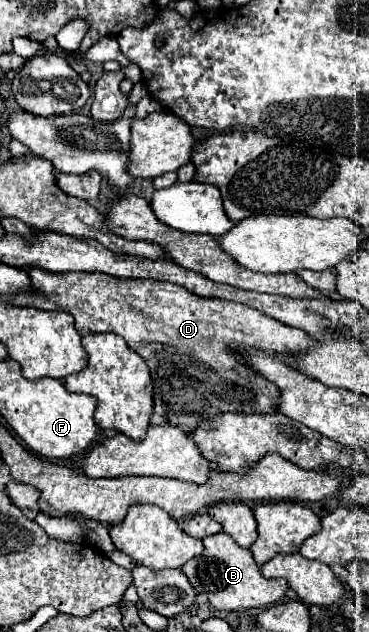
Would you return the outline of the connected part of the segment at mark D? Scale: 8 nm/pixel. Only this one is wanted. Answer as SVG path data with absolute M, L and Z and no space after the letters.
M38 267L24 269L30 273L32 285L40 293L42 309L72 313L80 333L116 333L146 361L154 383L154 411L184 431L194 431L202 423L224 413L278 413L278 387L274 387L274 383L266 383L260 375L250 373L246 359L238 363L238 359L234 359L234 347L266 351L278 357L302 355L302 351L310 351L310 347L314 347L314 339L310 339L310 335L304 335L304 331L298 331L296 327L286 327L268 315L262 315L258 309L234 301L198 297L174 283L158 283L152 279L114 279L112 275L102 273L50 273Z

